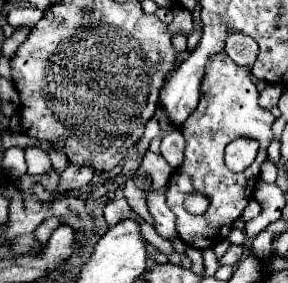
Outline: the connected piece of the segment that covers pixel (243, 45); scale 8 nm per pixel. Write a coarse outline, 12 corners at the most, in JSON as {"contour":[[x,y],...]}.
{"contour":[[234,32],[226,54],[240,66],[252,68],[258,56],[254,38]]}

